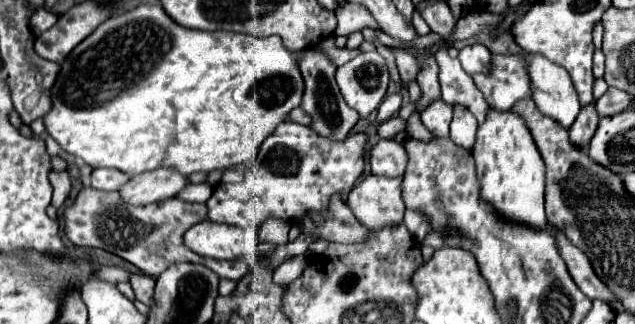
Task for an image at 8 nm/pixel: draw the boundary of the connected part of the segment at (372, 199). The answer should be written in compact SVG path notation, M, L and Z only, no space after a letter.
M370 174L350 190L346 204L360 224L370 230L378 230L386 224L398 224L406 210L402 200L402 176L382 178Z

